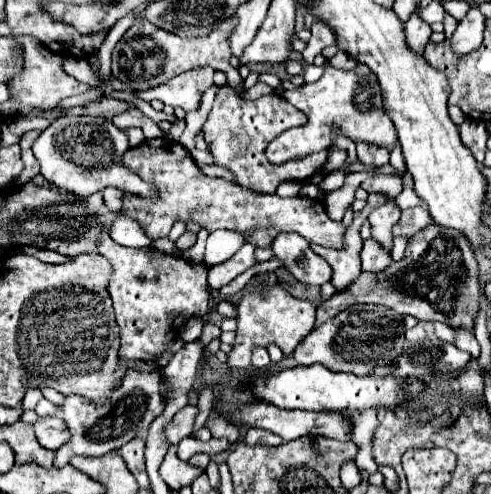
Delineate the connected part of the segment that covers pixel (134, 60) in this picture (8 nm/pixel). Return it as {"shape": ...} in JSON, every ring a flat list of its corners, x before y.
{"shape":[[235,16,222,20,217,27,207,36,207,38,191,38,191,40,183,40,171,32,165,32,157,26,153,26,147,20,137,20,119,40,117,48,113,48,111,54,111,72,119,82,125,82,131,90,149,90,155,88,159,84,165,84,167,80,171,80,177,74,189,72,193,68,199,66,211,66,213,70,223,70,227,72,227,80,229,86,235,88,237,92,241,90,241,76,235,68,231,68,229,58,231,54,231,46,229,46,229,34,233,32,238,20]]}

